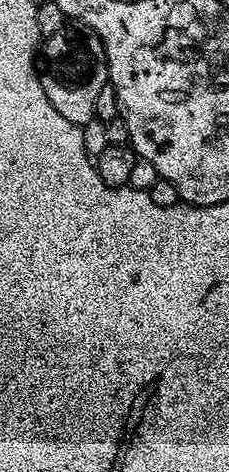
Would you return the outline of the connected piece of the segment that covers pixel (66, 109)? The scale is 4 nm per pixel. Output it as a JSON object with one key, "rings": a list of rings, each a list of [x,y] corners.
{"rings":[[[64,29],[44,40],[39,51],[39,74],[43,93],[47,93],[47,101],[67,121],[78,125],[94,122],[95,100],[103,85],[109,82],[109,70],[105,64],[105,50],[101,38],[88,29]]]}

